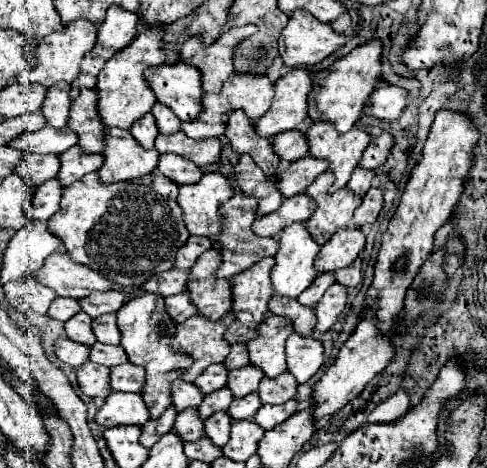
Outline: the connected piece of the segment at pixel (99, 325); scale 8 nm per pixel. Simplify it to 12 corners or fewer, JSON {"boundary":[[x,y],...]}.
{"boundary":[[116,313],[94,319],[96,339],[106,345],[120,343]]}

